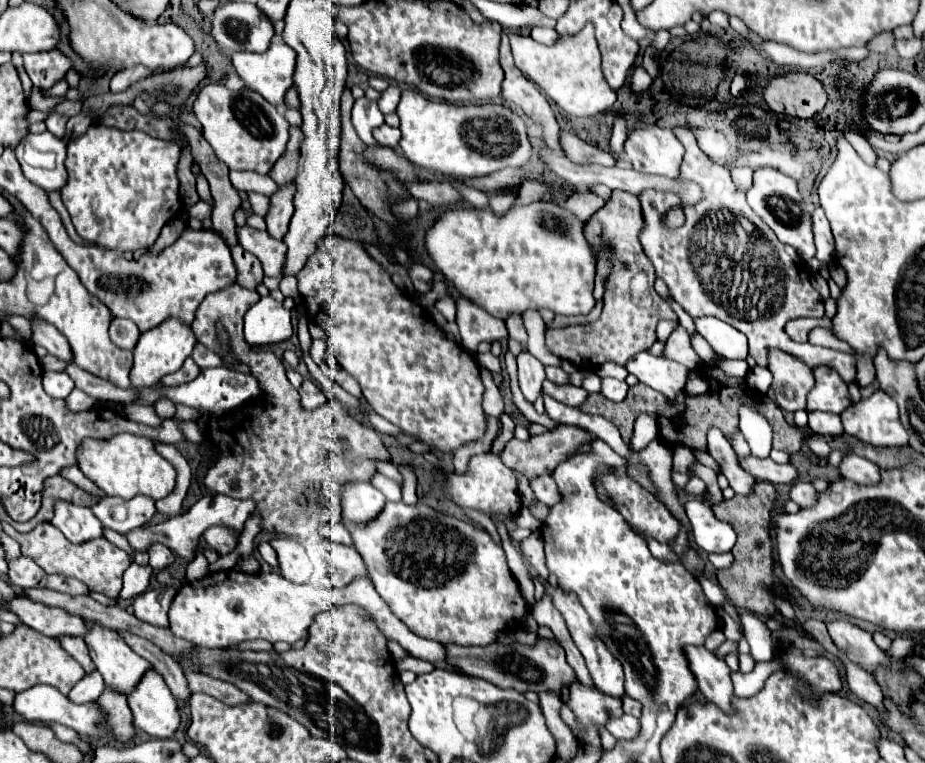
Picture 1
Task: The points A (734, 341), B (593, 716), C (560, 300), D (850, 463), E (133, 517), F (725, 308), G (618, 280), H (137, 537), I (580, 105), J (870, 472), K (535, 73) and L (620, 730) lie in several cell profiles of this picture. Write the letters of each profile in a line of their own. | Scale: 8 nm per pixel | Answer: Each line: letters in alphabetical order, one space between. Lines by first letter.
A
B
C
D J
E
F
G
H
I K
L

